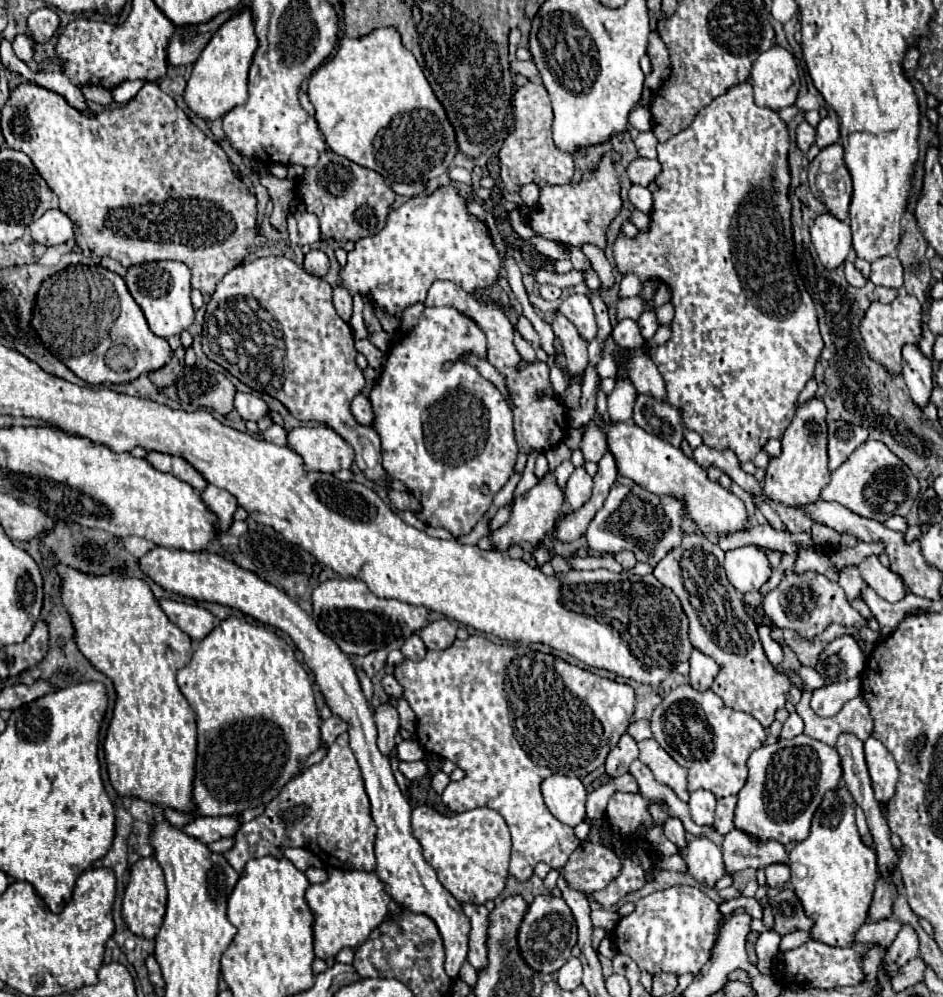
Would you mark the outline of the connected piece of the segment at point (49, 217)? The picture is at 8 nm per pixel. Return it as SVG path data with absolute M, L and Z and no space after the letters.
M47 210L29 226L29 232L33 242L37 244L57 246L73 238L73 224L61 210Z

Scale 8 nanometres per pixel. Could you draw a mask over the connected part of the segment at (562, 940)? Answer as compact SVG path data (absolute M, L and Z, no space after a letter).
M551 894L537 896L523 916L523 922L517 934L517 944L519 944L519 954L523 956L523 960L537 974L557 972L571 958L571 948L577 944L577 926L565 900L555 898Z

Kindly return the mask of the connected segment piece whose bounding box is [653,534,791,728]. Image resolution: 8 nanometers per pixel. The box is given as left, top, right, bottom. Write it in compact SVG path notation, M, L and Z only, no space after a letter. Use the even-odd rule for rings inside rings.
M685 534L681 546L671 550L655 566L653 574L681 600L681 606L689 618L689 640L693 646L719 664L719 674L711 690L725 702L725 706L741 710L759 720L763 728L769 728L769 724L775 720L777 708L783 708L787 702L791 680L777 674L771 662L765 658L763 646L757 636L757 626L745 612L741 592L737 592L727 580L723 562L725 552L719 546L711 544L703 534ZM691 596L697 596L697 602L691 602Z

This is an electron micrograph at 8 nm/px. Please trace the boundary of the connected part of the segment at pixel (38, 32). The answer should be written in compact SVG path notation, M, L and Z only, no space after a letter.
M39 8L27 16L27 26L37 44L45 44L59 28L59 16L51 8Z

